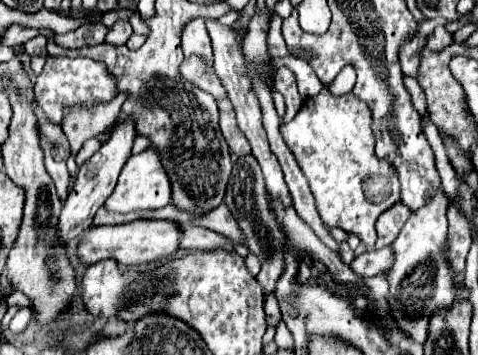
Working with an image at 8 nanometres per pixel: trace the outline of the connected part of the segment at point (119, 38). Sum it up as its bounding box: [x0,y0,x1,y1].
[104,20,132,46]

